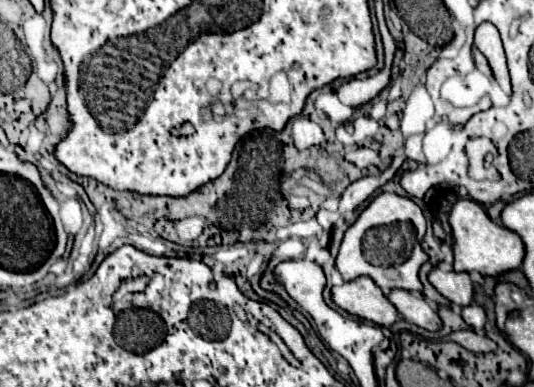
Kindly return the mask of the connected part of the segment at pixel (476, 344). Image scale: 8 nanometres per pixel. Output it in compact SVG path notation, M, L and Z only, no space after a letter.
M459 330L459 332L451 332L447 336L447 340L457 342L459 346L463 346L469 352L493 352L497 348L497 344L493 340L489 340L487 336L479 336L473 330Z

